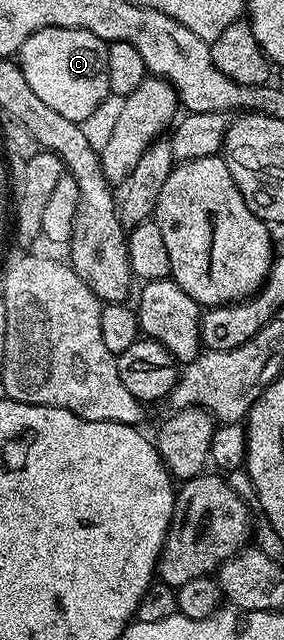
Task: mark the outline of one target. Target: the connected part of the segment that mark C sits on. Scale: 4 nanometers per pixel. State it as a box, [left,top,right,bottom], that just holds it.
[18,26,109,122]

